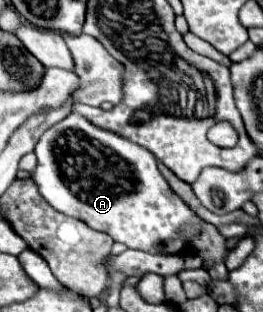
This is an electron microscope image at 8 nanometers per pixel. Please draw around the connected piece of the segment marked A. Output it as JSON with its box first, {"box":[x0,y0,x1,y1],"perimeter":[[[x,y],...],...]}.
{"box":[31,113,231,265],"perimeter":[[[71,113],[43,133],[35,155],[37,167],[31,177],[41,195],[57,211],[87,223],[95,231],[111,235],[113,241],[121,241],[129,249],[141,251],[155,251],[157,245],[177,239],[181,229],[195,225],[199,233],[189,239],[189,245],[193,253],[203,259],[203,265],[217,265],[227,259],[231,251],[227,239],[171,189],[151,151]]]}

